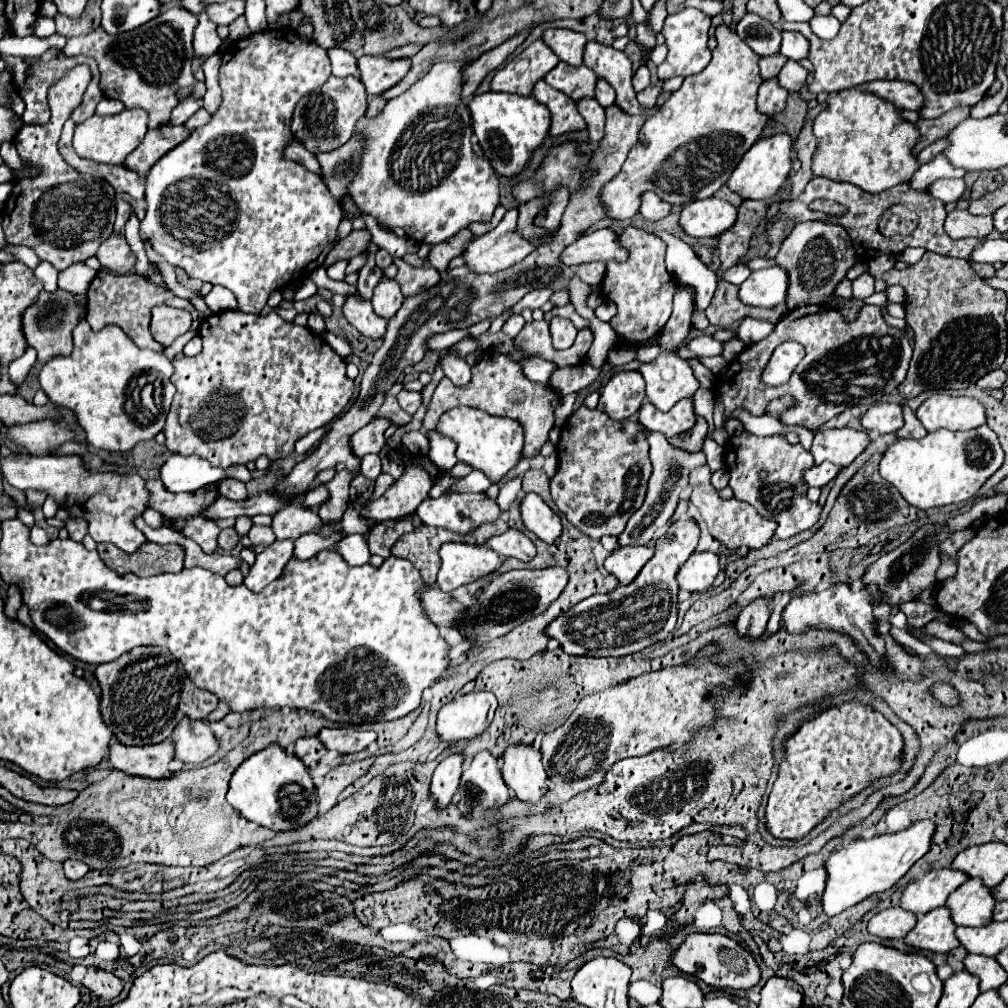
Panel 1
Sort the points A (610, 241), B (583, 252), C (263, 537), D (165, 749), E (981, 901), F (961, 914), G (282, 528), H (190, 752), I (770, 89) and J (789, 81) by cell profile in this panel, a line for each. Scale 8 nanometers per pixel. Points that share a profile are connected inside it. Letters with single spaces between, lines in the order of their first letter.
A B
C
D
E F
G
H
I
J

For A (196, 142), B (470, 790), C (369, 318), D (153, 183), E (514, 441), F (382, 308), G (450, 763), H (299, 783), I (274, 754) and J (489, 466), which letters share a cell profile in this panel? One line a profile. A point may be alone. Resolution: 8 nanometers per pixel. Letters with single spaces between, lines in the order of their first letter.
A D
B
C
E J
F
G
H I

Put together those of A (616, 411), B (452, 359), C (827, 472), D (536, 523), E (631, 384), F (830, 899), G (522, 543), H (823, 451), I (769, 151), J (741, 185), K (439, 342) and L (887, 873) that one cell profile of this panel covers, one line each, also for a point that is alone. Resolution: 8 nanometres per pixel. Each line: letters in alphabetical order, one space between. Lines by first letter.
A E
B
C
D
F L
G
H
I J
K

